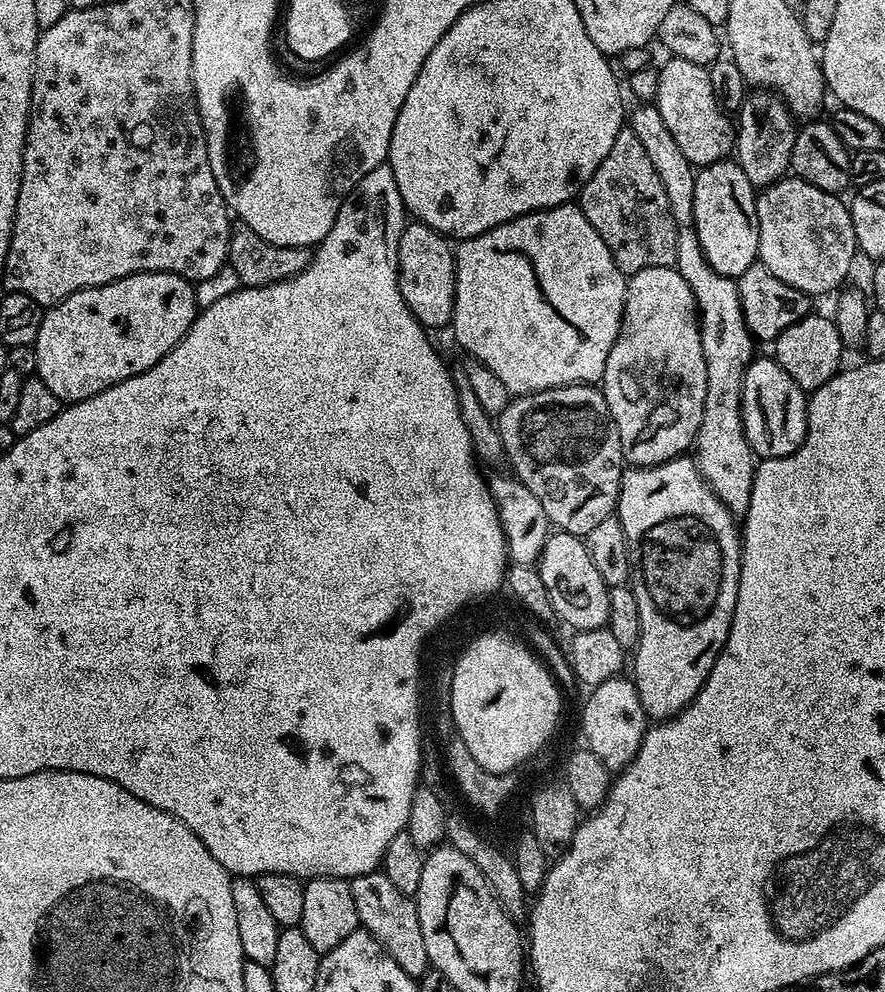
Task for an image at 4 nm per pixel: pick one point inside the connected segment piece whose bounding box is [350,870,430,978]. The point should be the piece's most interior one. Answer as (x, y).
(391, 917)

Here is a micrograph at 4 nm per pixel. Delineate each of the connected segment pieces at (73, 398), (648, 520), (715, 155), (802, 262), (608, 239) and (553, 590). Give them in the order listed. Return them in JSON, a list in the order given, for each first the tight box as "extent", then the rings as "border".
[{"extent":[34,272,197,404],"border":[[[132,272],[126,278],[115,280],[109,284],[103,284],[97,288],[83,288],[74,294],[70,294],[62,302],[51,305],[41,315],[34,343],[36,357],[38,358],[36,375],[40,377],[42,382],[46,382],[46,386],[50,386],[51,392],[62,402],[76,404],[80,400],[94,398],[94,394],[102,394],[102,390],[106,390],[118,382],[126,382],[126,378],[134,378],[138,374],[150,370],[150,366],[154,366],[154,362],[161,360],[187,334],[190,326],[196,321],[197,311],[196,290],[193,281],[182,278],[178,274],[170,274],[169,272]]]},{"extent":[616,455,742,722],"border":[[[691,455],[676,456],[672,460],[667,460],[661,464],[656,464],[653,468],[629,467],[624,473],[620,483],[620,493],[616,499],[616,517],[620,520],[622,534],[626,536],[626,550],[628,551],[628,578],[630,587],[634,594],[634,602],[638,604],[638,626],[640,627],[640,637],[634,649],[634,655],[630,660],[631,679],[638,690],[638,698],[642,702],[642,710],[649,721],[659,722],[669,720],[671,716],[679,714],[693,698],[702,690],[718,654],[724,649],[724,643],[728,637],[728,631],[732,625],[732,615],[736,605],[736,595],[738,594],[738,582],[740,581],[740,554],[742,551],[742,536],[738,531],[737,521],[734,519],[728,507],[721,503],[712,493],[702,478],[700,471],[696,469],[695,459]]]},{"extent":[654,58,734,166],"border":[[[677,58],[659,65],[658,94],[654,101],[662,122],[674,134],[674,142],[693,166],[713,164],[725,159],[734,148],[734,124],[729,113],[718,106],[714,90],[710,90],[707,67]]]},{"extent":[756,174,858,298],"border":[[[795,174],[763,189],[756,197],[760,235],[759,263],[764,264],[766,270],[774,274],[774,278],[782,278],[782,282],[807,292],[809,297],[817,298],[832,291],[835,293],[845,283],[843,280],[847,278],[852,263],[858,257],[852,213],[849,205],[845,201],[843,204],[840,199],[837,193],[818,190],[818,186],[810,186],[810,182]]]},{"extent":[578,126,678,274],"border":[[[625,126],[621,128],[618,138],[614,138],[614,146],[610,146],[610,154],[594,170],[590,182],[586,182],[580,190],[578,206],[582,214],[602,234],[602,242],[610,250],[614,262],[625,274],[638,270],[646,270],[650,266],[673,267],[678,254],[678,238],[676,237],[676,223],[674,214],[670,212],[670,198],[666,198],[666,189],[662,186],[662,178],[658,178],[658,170],[646,155],[646,146],[638,142],[638,137],[632,129]]]},{"extent":[538,530,609,632],"border":[[[559,530],[549,531],[546,546],[542,546],[538,571],[557,621],[565,620],[576,632],[598,630],[607,625],[609,587],[602,582],[602,574],[598,574],[581,537]]]}]

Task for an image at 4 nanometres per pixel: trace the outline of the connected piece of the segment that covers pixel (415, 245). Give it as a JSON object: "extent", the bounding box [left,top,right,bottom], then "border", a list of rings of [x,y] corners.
{"extent":[396,222,456,330],"border":[[[419,222],[405,223],[404,233],[398,242],[396,277],[398,286],[402,290],[402,298],[406,302],[406,306],[410,306],[418,323],[424,325],[428,330],[433,330],[432,328],[447,329],[451,325],[454,314],[454,294],[456,293],[456,258],[449,237]]]}

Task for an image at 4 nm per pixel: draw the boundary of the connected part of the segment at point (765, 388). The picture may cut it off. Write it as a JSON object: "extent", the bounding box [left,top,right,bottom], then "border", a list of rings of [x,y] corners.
{"extent":[740,359,808,458],"border":[[[753,359],[744,371],[740,399],[744,433],[753,453],[760,458],[782,458],[794,454],[808,433],[808,396],[774,359]]]}

